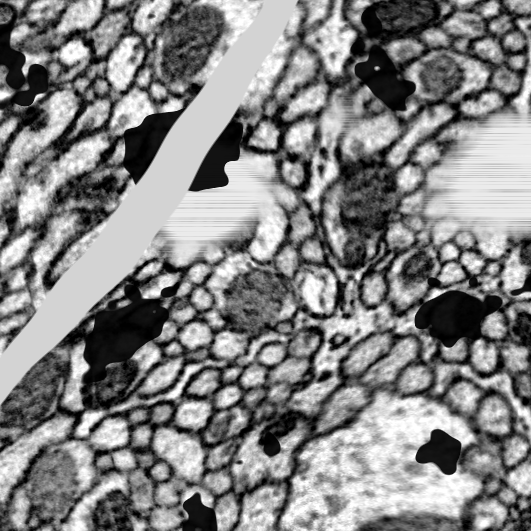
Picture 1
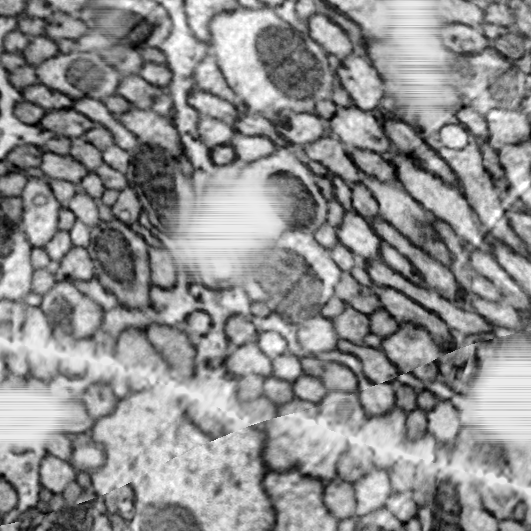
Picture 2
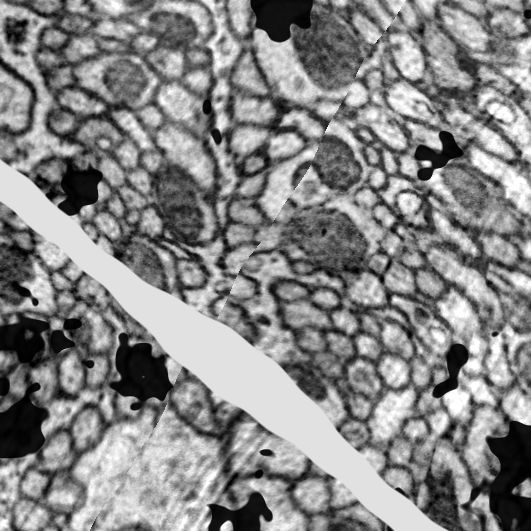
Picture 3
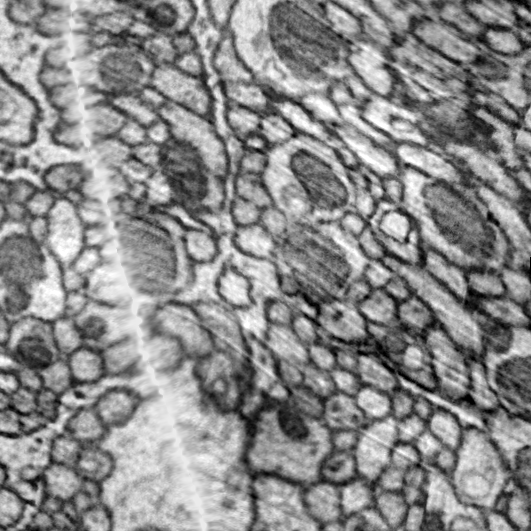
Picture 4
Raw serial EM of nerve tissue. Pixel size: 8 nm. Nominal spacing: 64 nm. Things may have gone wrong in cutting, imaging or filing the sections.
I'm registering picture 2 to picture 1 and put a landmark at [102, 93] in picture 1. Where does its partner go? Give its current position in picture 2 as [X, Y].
[385, 110]

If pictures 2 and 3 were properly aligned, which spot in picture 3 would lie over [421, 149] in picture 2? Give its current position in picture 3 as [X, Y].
[466, 120]

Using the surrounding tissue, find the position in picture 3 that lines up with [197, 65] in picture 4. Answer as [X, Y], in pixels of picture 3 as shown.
[214, 84]

